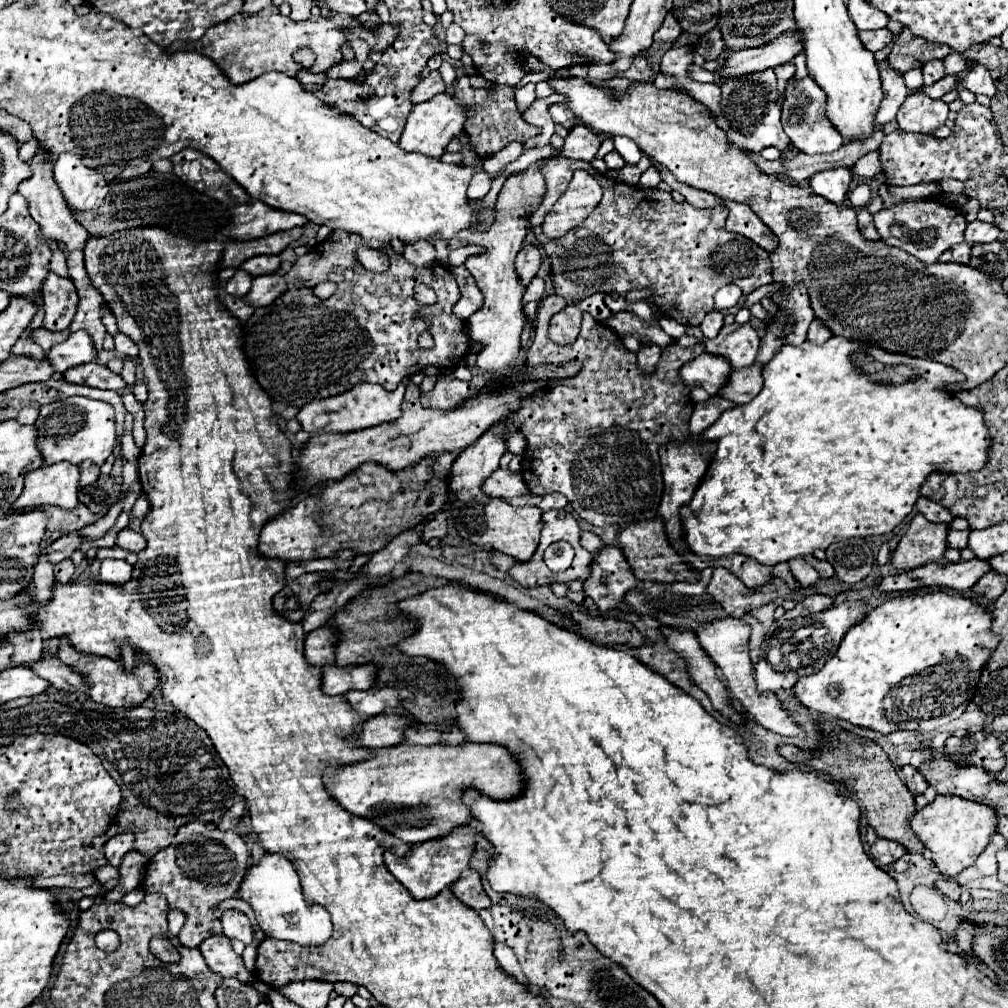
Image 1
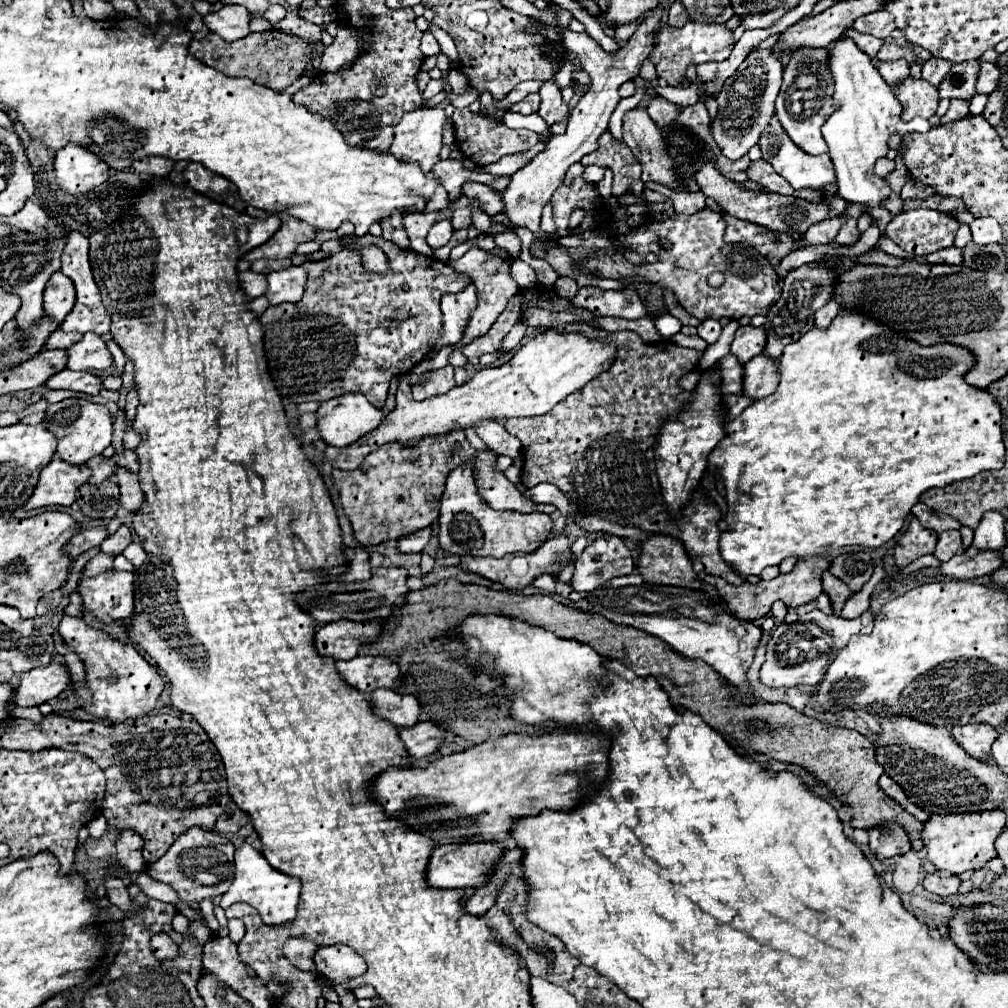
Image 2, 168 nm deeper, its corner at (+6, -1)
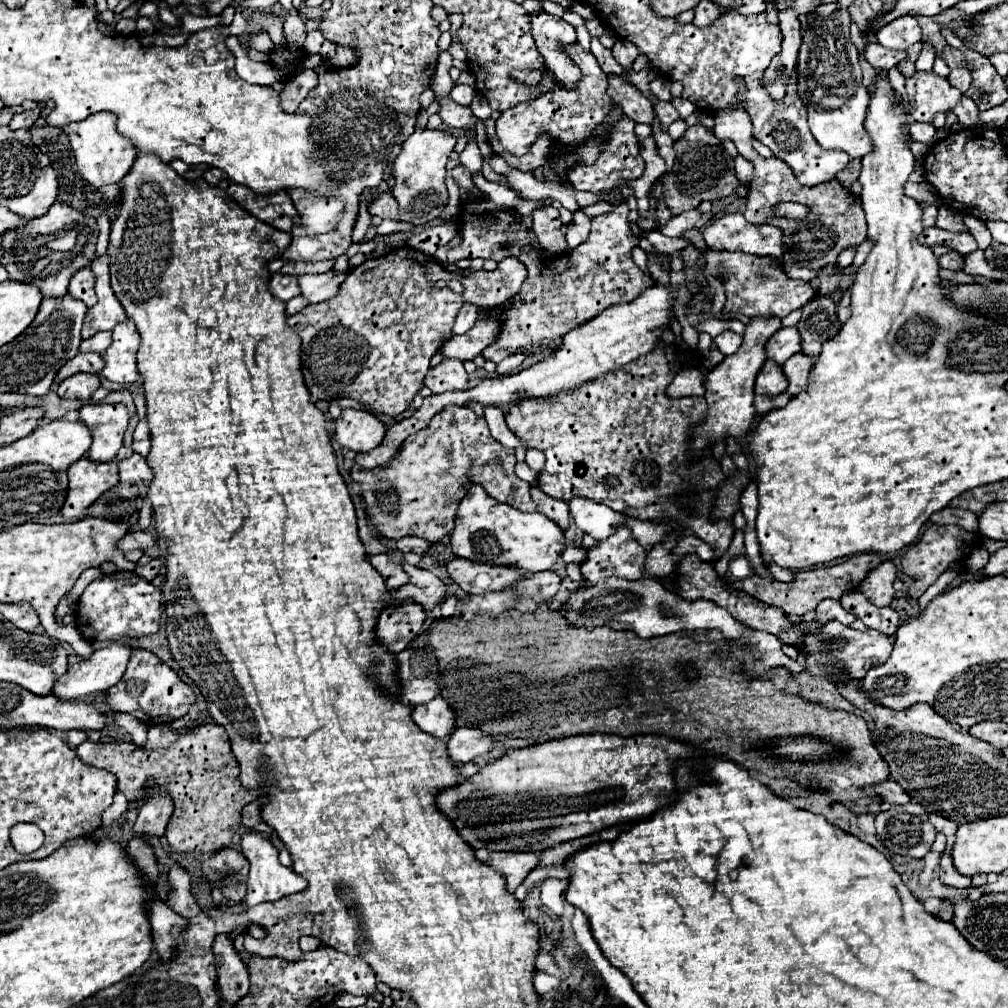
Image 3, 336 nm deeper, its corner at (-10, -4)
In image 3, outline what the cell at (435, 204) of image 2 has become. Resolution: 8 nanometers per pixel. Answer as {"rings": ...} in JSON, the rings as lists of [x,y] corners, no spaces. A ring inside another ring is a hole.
{"rings":[[[416,128],[414,134],[404,142],[404,150],[394,160],[394,176],[396,184],[392,188],[394,198],[400,204],[400,220],[412,224],[428,224],[438,218],[448,202],[448,190],[444,184],[446,178],[446,162],[454,152],[456,136],[448,130],[432,130],[432,128]]]}

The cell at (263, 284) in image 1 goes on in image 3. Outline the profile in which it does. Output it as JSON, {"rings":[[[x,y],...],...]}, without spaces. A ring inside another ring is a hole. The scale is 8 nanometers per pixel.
{"rings":[[[328,270],[324,274],[302,274],[298,276],[298,286],[302,296],[310,304],[318,304],[336,294],[336,288],[344,282],[344,274]]]}

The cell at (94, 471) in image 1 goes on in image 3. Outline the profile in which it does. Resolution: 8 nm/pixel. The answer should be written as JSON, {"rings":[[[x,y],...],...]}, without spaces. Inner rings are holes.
{"rings":[[[132,454],[126,460],[118,460],[118,468],[120,468],[120,482],[142,482],[142,480],[152,480],[152,468],[146,464],[146,458],[140,454]]]}

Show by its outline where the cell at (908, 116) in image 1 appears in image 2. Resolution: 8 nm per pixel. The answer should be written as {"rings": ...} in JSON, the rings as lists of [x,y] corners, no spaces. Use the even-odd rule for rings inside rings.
{"rings":[[[906,77],[904,81],[900,81],[900,85],[894,85],[892,89],[904,107],[904,121],[910,121],[918,115],[930,119],[938,109],[940,103],[938,87],[930,85],[924,79]]]}

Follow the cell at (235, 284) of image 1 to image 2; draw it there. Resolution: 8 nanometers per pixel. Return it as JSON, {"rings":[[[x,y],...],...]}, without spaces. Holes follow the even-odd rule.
{"rings":[[[244,271],[244,273],[238,275],[238,279],[240,279],[240,287],[250,297],[264,295],[266,289],[268,289],[268,281],[266,281],[264,275],[258,275],[258,273],[252,273],[252,271]]]}

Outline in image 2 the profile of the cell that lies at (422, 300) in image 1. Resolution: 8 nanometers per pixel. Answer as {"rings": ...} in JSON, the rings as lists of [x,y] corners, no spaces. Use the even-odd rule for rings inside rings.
{"rings":[[[468,285],[462,293],[446,293],[442,297],[442,337],[440,347],[454,345],[462,339],[470,313],[476,309],[476,287]]]}

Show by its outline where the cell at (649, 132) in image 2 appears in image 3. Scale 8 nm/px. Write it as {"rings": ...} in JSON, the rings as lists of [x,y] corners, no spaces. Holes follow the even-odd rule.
{"rings":[[[610,76],[610,84],[608,84],[608,96],[622,106],[624,114],[634,120],[634,122],[644,122],[650,124],[654,122],[654,108],[652,102],[638,90],[634,88],[630,82],[622,80],[620,76]]]}

